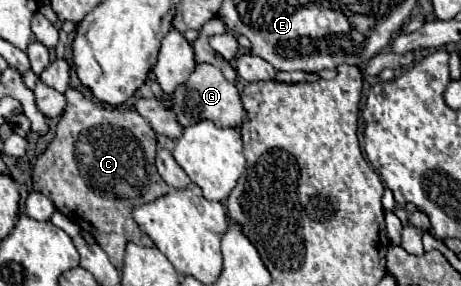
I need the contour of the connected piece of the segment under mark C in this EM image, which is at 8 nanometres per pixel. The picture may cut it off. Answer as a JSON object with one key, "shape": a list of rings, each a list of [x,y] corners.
{"shape":[[[68,89],[66,93],[66,111],[62,113],[58,125],[56,125],[56,135],[48,143],[46,151],[40,153],[36,159],[34,171],[32,171],[32,181],[34,181],[34,191],[44,193],[60,213],[64,213],[70,221],[74,221],[82,231],[90,233],[96,243],[106,251],[108,259],[116,269],[124,267],[124,249],[126,243],[136,243],[142,247],[152,247],[152,239],[138,229],[138,225],[132,219],[132,209],[142,203],[142,199],[158,199],[168,193],[168,185],[164,179],[158,175],[154,167],[154,157],[156,157],[156,133],[140,117],[134,109],[126,107],[100,107],[86,99],[80,91]]]}

